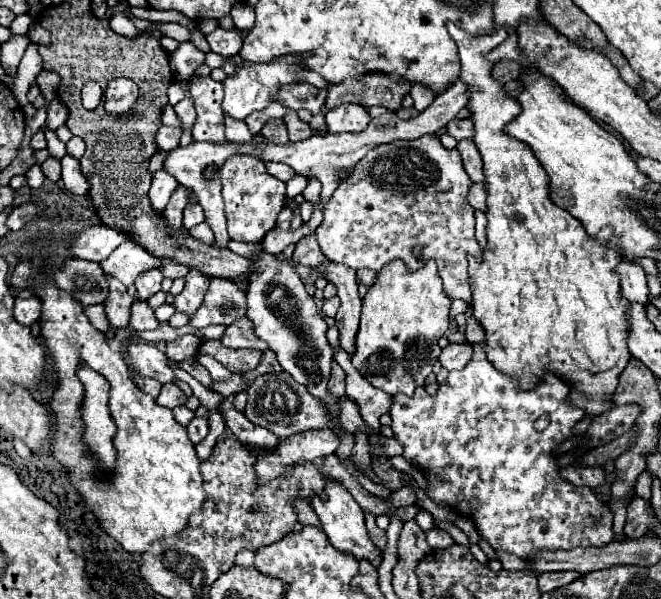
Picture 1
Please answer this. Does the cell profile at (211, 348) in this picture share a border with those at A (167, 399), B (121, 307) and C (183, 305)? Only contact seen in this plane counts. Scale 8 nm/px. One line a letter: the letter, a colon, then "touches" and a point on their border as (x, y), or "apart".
A: apart
B: apart
C: apart

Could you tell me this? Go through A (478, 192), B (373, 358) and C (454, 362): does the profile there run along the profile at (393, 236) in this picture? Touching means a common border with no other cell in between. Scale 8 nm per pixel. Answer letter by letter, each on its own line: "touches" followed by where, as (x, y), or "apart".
A: touches (468, 200)
B: touches (418, 268)
C: apart

